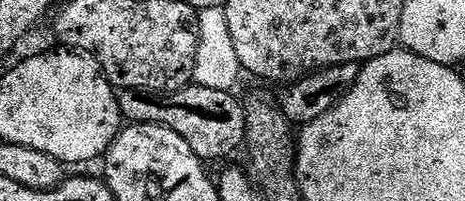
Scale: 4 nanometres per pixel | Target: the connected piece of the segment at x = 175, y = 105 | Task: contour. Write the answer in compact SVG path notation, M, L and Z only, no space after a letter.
M191 85L181 87L179 91L167 91L165 93L156 91L122 91L118 95L118 108L122 110L123 120L130 123L155 123L180 133L180 137L184 137L184 141L188 141L192 153L196 153L196 157L203 161L222 159L225 155L230 155L234 150L239 150L243 146L245 137L245 111L243 104L240 99L238 103L236 96L229 95L228 92L221 91L218 87L197 87L197 85Z

